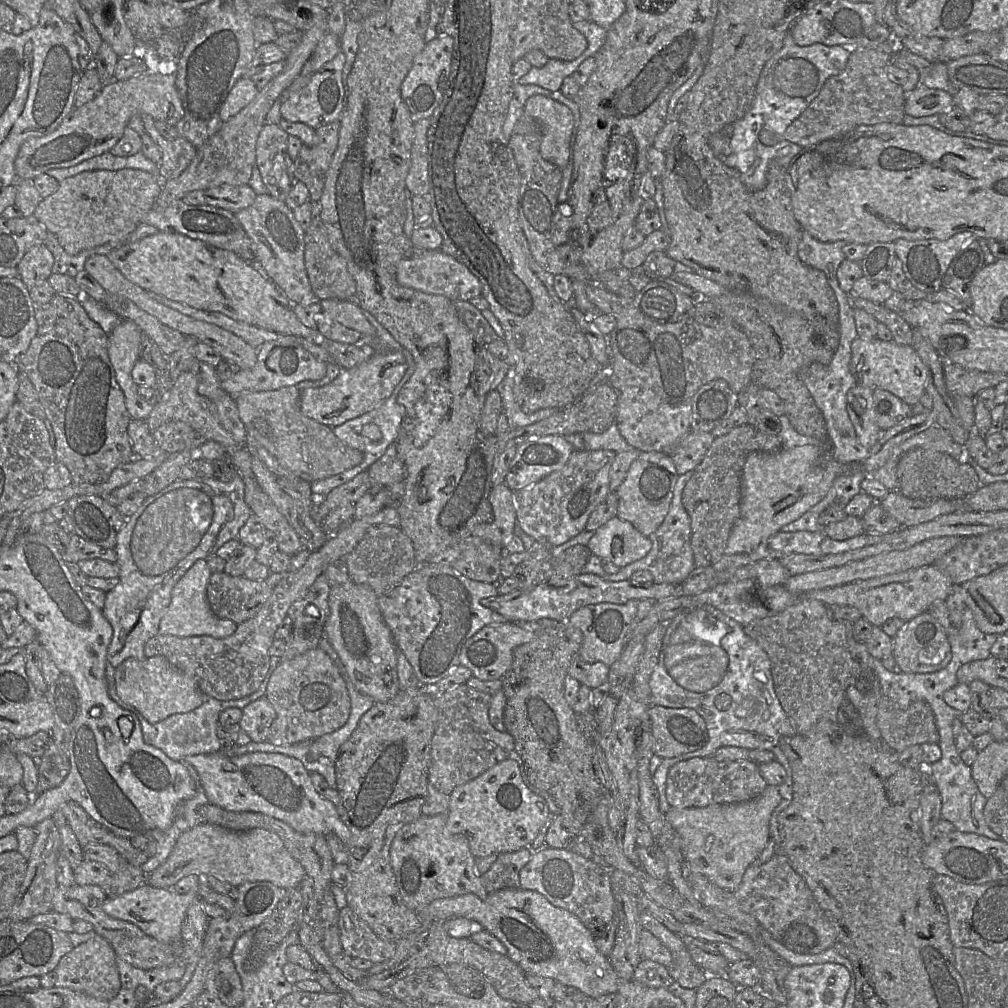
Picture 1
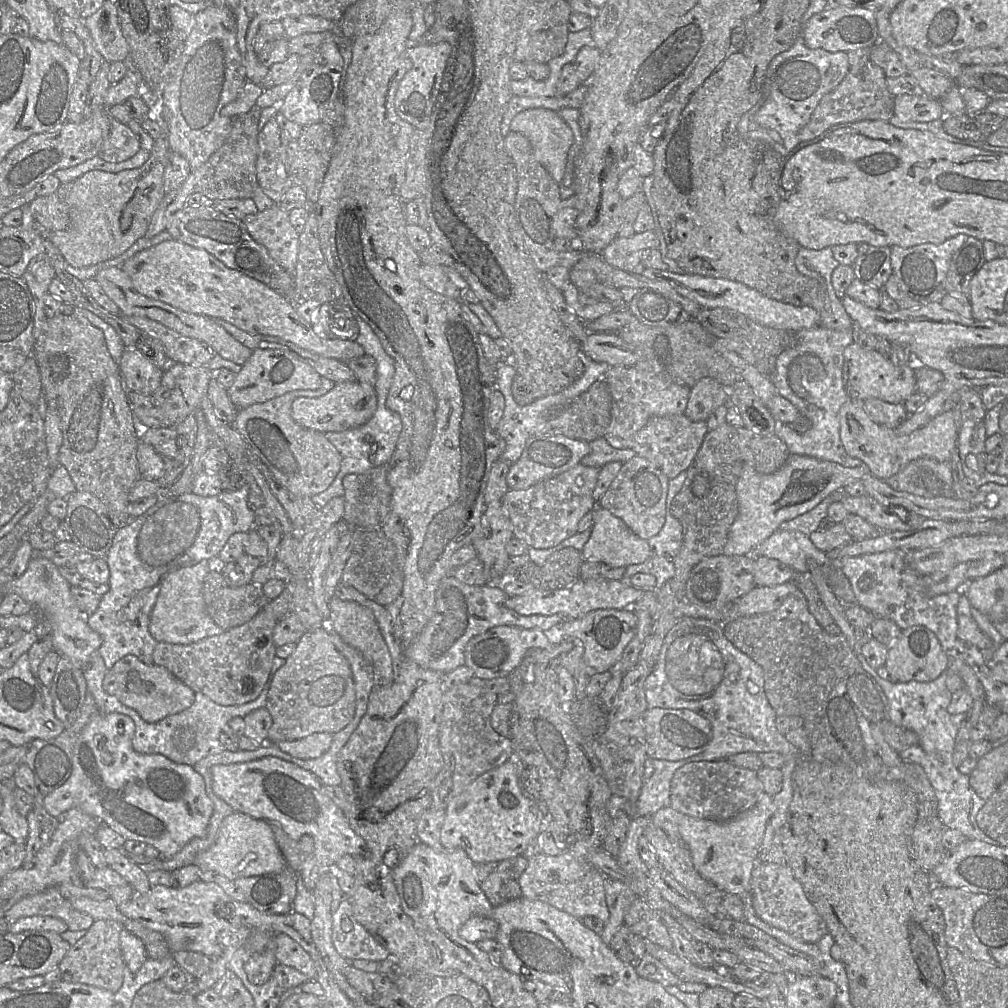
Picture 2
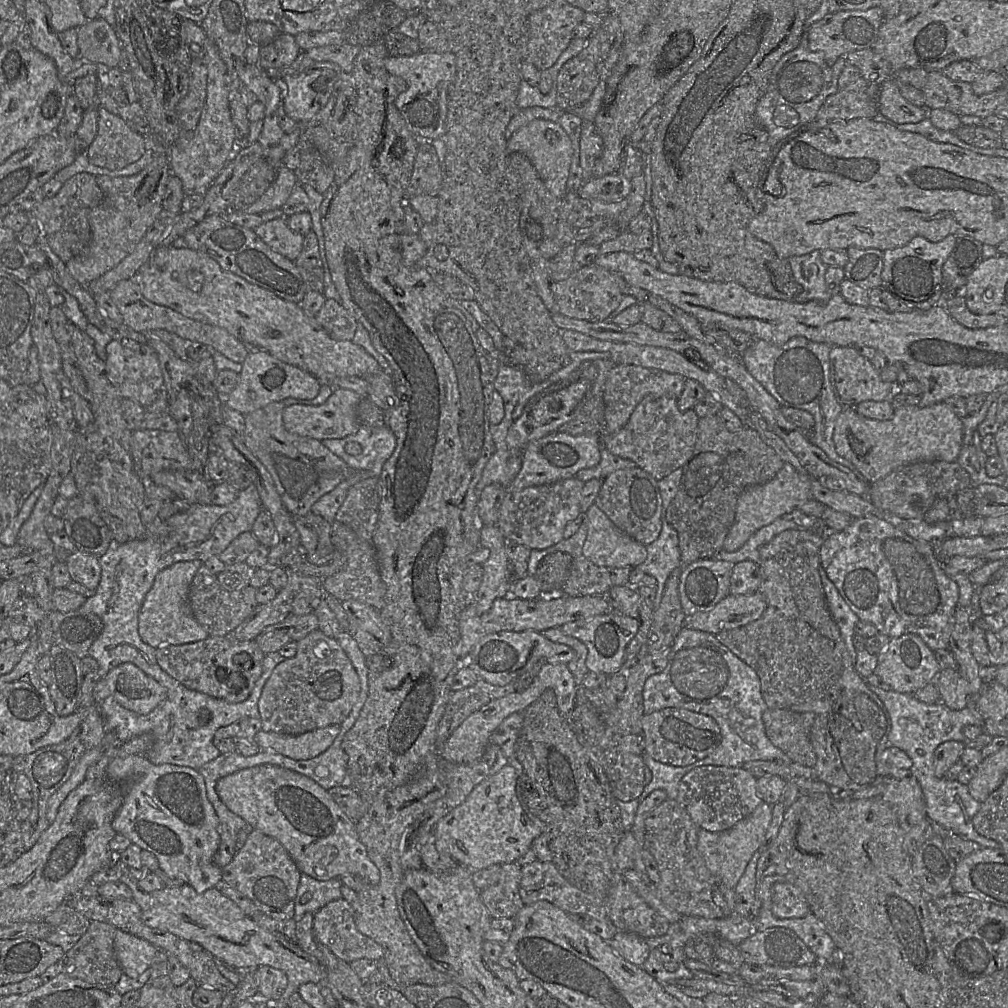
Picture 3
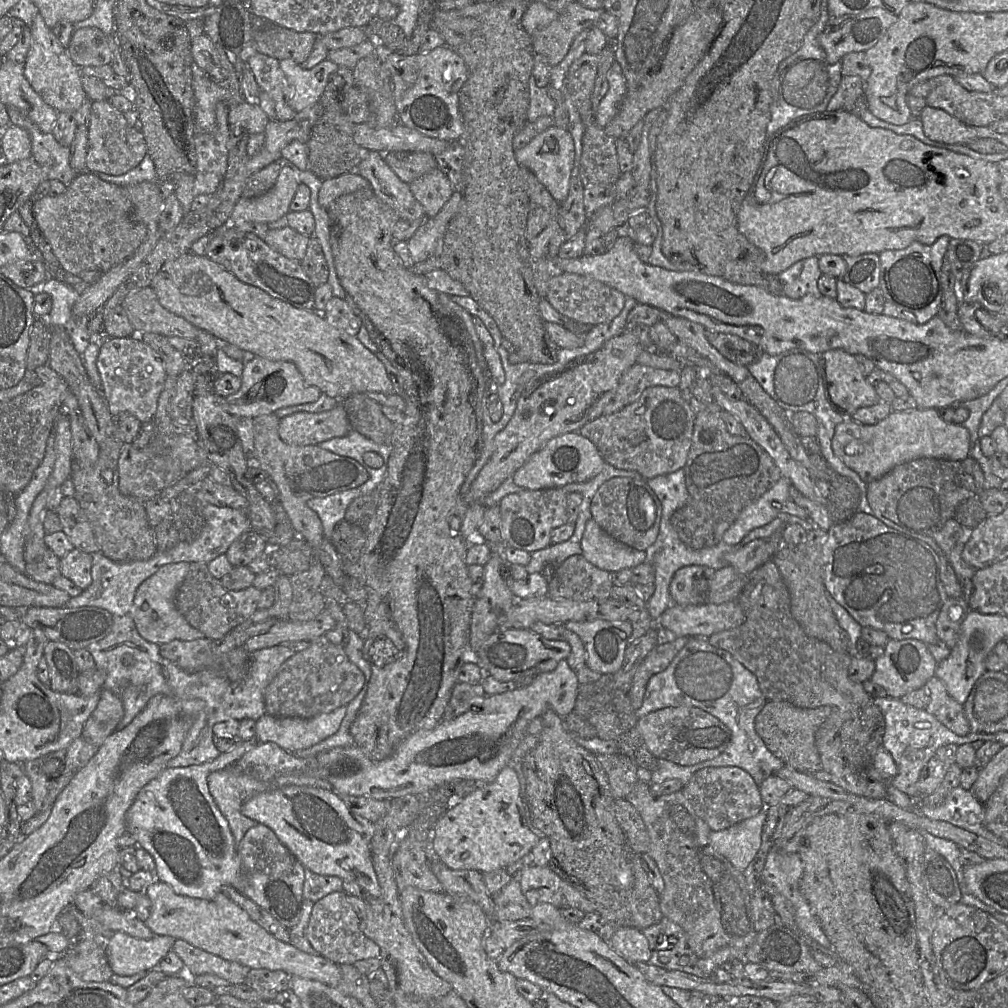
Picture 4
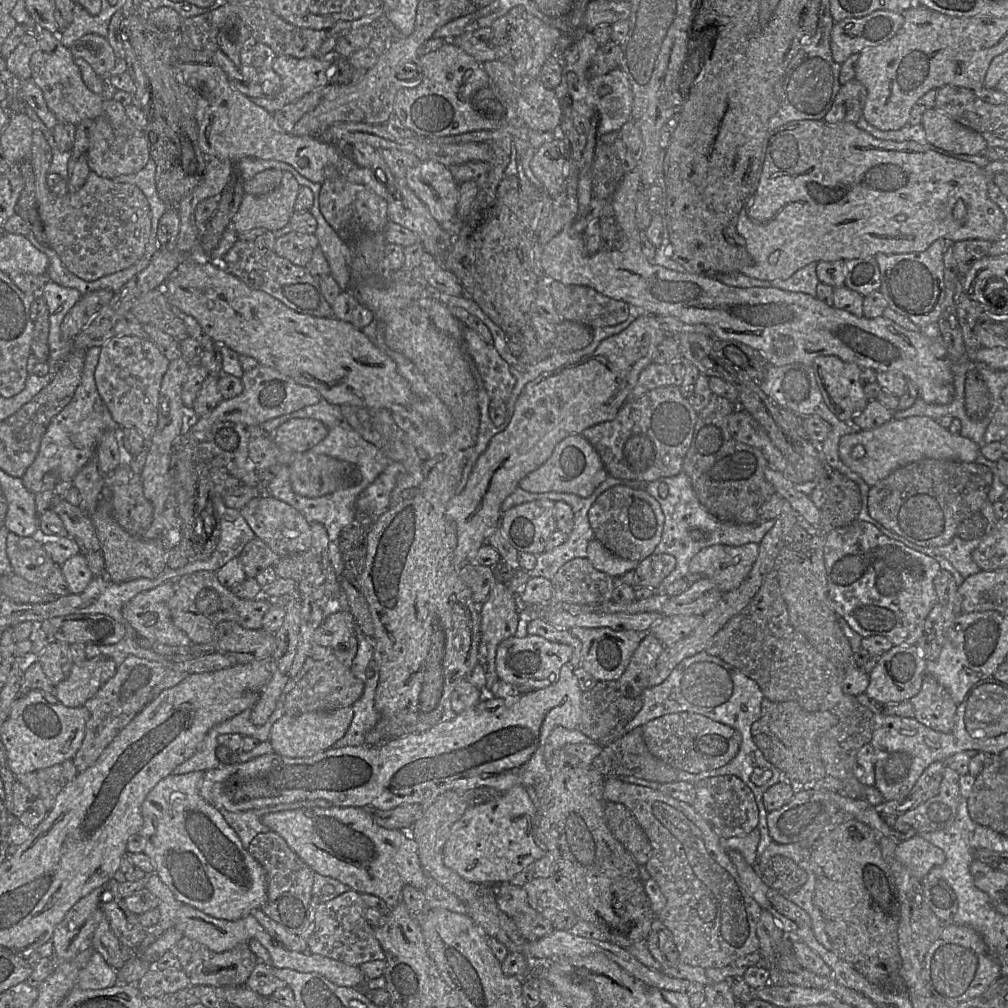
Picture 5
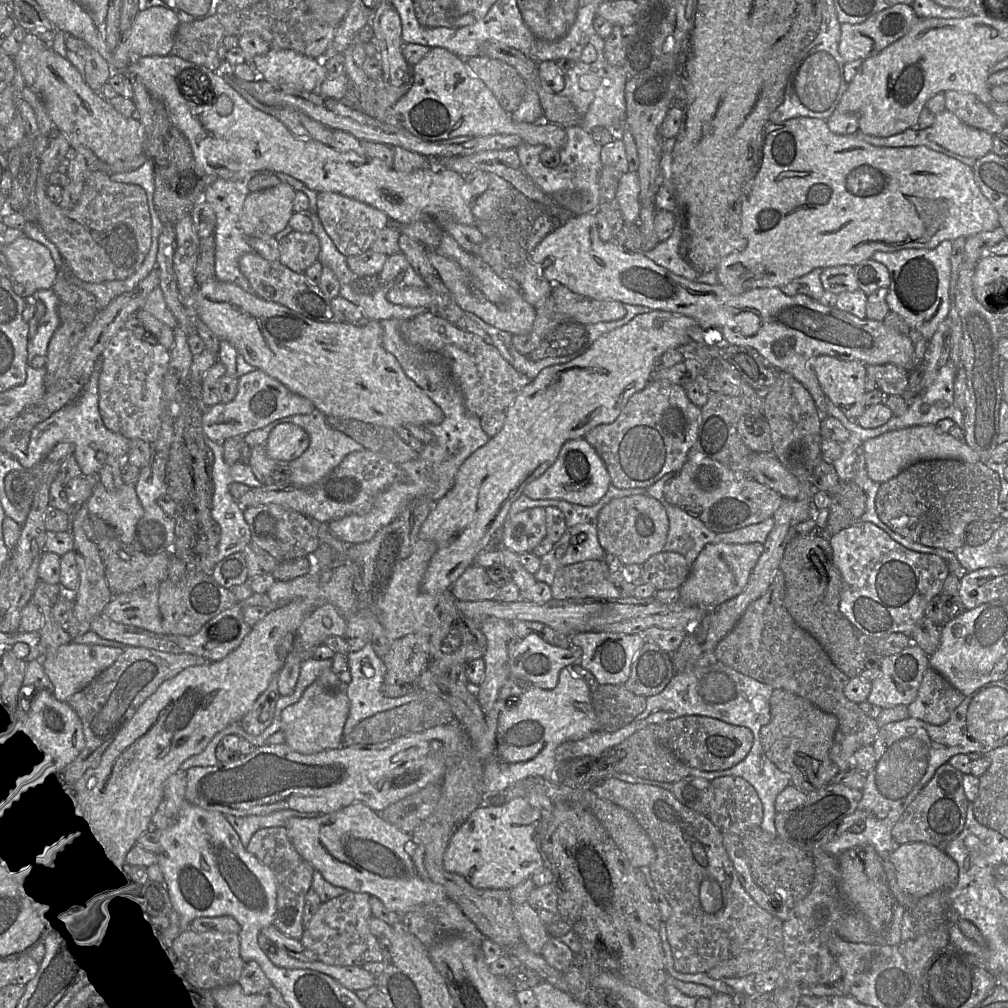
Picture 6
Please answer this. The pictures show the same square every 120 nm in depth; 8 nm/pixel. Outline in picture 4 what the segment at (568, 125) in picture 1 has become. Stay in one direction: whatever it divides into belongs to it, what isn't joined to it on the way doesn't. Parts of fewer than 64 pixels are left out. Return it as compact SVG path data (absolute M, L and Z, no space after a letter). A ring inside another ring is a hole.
M552 126L535 136L525 147L514 150L518 164L528 169L560 205L566 200L574 166L574 143L568 131Z

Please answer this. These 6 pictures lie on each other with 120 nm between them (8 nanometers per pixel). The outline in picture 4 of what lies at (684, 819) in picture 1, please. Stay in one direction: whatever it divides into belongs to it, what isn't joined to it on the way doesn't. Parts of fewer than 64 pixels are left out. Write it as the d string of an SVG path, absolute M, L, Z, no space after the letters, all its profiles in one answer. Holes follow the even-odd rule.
M764 808L757 815L727 829L711 831L709 841L717 853L743 872L760 848L766 819L767 812Z

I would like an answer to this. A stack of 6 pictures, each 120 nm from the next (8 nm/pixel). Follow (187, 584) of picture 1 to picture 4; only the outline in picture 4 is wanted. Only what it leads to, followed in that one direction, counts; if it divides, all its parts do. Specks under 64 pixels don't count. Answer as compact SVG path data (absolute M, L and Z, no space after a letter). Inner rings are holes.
M187 562L163 565L138 587L131 608L131 617L137 632L147 642L161 646L172 641L192 641L204 638L199 630L186 621L175 604L177 591L190 567L191 564Z

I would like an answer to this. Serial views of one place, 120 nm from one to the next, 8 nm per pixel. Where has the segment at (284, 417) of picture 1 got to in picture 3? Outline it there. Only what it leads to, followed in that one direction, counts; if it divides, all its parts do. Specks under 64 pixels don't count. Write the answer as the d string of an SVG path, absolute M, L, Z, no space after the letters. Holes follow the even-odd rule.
M279 401L272 402L263 408L246 414L243 442L270 474L285 509L291 516L304 516L311 512L312 505L319 498L351 477L355 473L355 470L324 446L322 441L288 432L282 420L284 409L283 402Z

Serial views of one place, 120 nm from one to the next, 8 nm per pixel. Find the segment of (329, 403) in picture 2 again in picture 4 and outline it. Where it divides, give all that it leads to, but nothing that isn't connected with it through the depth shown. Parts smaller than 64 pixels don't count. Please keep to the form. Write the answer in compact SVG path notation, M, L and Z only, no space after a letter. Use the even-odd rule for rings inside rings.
M341 403L320 413L296 412L278 423L281 440L292 445L318 445L332 438L343 437L351 431Z

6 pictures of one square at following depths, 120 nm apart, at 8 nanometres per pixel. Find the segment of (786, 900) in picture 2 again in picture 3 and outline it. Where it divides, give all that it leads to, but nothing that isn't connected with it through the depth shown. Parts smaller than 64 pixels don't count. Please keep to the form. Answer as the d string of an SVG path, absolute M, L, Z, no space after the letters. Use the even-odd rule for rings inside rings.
M777 882L772 888L771 911L777 918L802 918L810 912L810 907L793 883Z

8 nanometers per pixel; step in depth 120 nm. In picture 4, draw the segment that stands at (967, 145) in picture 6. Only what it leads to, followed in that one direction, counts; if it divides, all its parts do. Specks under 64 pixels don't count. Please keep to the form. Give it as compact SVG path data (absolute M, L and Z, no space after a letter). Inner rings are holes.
M925 106L919 116L924 134L931 140L946 144L963 144L976 138L976 129L942 109Z

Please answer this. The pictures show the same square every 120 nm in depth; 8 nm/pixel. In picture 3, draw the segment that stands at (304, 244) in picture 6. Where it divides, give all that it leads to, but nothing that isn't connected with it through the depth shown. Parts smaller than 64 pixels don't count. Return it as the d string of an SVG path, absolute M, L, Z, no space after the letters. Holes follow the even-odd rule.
M286 218L263 222L254 232L272 249L295 262L302 251L304 236L292 230Z

